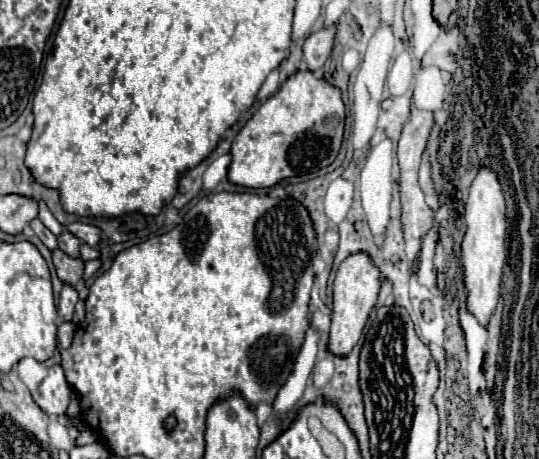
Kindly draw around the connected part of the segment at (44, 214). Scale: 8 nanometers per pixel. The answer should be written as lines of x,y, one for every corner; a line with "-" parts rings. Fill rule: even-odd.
43,201
38,202
38,210
38,218
56,235
56,237
59,237
65,231
65,227
55,219

